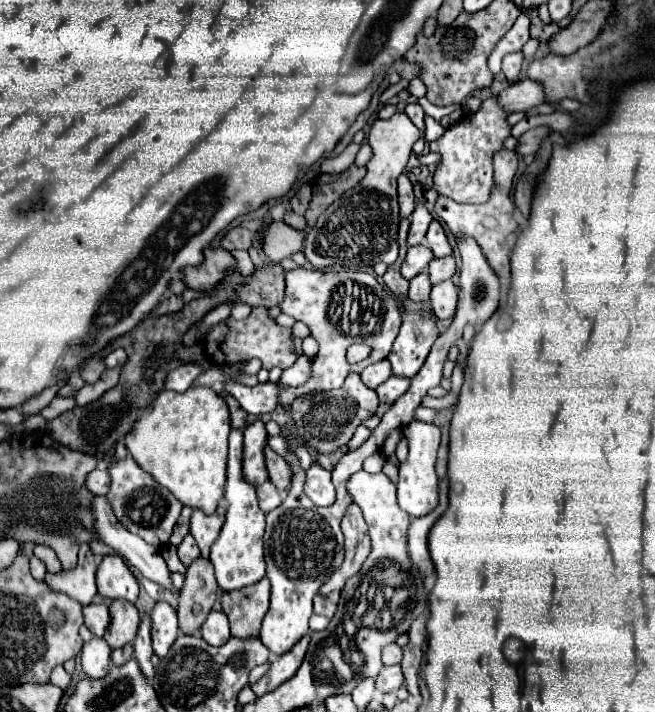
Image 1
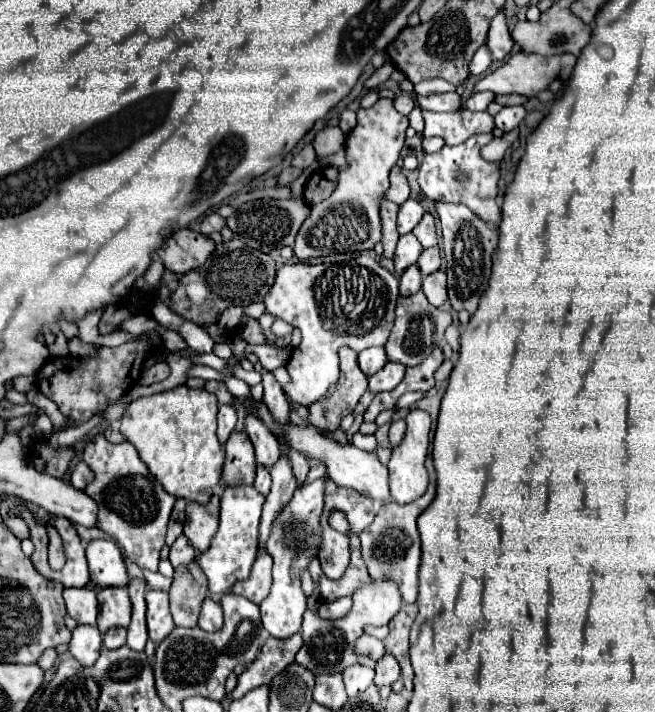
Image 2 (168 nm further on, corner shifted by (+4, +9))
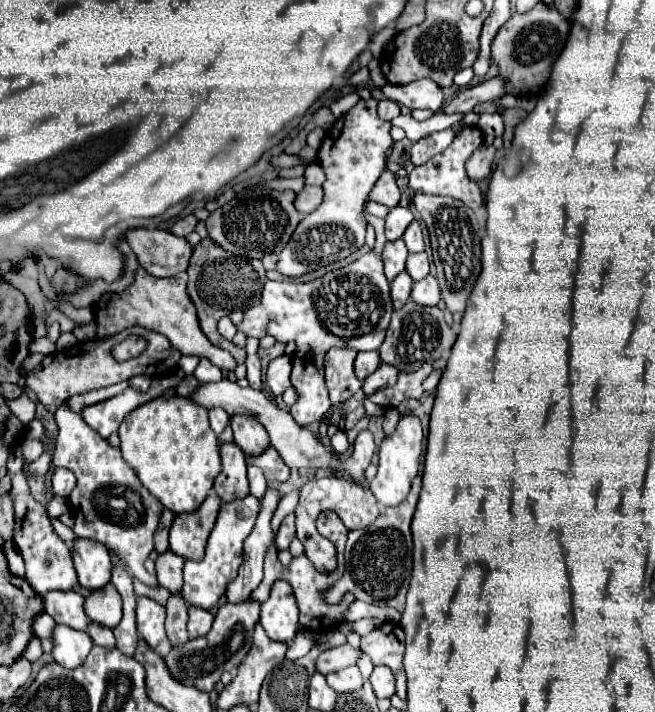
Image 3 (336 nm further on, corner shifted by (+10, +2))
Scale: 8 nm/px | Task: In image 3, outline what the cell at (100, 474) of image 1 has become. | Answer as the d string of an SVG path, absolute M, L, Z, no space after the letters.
M55 469L55 473L53 473L53 495L67 497L75 489L75 485L77 485L77 481L75 481L73 471Z

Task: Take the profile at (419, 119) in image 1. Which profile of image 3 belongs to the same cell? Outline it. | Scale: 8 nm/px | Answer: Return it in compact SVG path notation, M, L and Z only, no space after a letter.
M389 99L379 101L379 117L381 117L381 119L393 121L399 113L401 113L401 109L399 109L397 103L393 103L393 101L389 101Z

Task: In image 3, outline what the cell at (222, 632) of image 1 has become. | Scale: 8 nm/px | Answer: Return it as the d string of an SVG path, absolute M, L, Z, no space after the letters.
M189 607L189 623L187 623L189 639L207 635L211 631L211 625L213 625L213 615L209 611L197 609L197 607Z

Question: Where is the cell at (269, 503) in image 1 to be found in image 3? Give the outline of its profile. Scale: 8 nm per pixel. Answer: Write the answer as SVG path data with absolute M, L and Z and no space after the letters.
M249 467L247 469L247 477L249 477L249 487L251 487L251 495L253 497L257 497L257 499L261 499L263 497L263 493L265 493L265 489L267 489L267 483L265 483L265 477L263 477L263 473L261 473L261 469L257 469L257 467Z

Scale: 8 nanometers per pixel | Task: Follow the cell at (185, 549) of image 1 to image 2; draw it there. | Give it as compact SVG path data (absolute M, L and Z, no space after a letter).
M179 536L173 546L171 546L171 552L169 552L169 562L173 564L173 568L181 566L181 564L187 564L187 562L193 562L195 560L195 548L189 544L187 538Z

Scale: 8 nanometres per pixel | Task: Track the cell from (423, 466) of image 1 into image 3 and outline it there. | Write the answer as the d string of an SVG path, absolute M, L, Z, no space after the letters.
M403 415L397 423L395 433L391 437L385 437L379 447L379 471L377 471L375 479L371 481L371 491L381 505L395 507L407 497L407 493L411 489L411 481L415 479L415 475L419 471L421 451L423 451L421 421L417 415Z

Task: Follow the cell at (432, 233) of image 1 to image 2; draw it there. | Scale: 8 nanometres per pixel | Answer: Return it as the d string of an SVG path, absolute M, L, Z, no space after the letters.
M423 214L421 222L413 228L413 234L419 238L423 248L437 246L437 234L435 234L435 220L431 214Z

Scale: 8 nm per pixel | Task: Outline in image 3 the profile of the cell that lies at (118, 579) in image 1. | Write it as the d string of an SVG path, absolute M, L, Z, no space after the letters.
M77 539L73 547L73 563L79 577L79 583L87 589L101 589L111 581L111 557L105 545L97 545L97 541Z

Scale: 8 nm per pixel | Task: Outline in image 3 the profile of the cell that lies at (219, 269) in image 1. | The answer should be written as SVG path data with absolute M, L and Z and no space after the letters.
M129 229L127 243L155 277L175 277L189 267L193 247L185 237L177 237L165 229Z

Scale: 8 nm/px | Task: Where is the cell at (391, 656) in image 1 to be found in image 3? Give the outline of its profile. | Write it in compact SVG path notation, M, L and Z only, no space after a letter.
M349 643L341 645L341 647L327 649L317 659L317 671L323 673L323 675L327 675L327 673L339 671L339 669L345 669L349 665L355 665L357 659L359 659L359 655L361 655L361 649L355 649Z

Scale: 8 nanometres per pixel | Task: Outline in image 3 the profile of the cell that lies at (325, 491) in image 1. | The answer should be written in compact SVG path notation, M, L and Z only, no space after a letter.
M273 447L265 449L265 453L261 453L259 457L247 457L247 463L263 469L267 481L287 481L291 477L289 467L283 463L283 459Z

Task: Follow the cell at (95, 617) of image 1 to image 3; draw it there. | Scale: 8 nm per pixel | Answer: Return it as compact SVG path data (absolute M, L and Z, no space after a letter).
M53 591L43 595L47 613L57 621L57 625L67 625L77 631L85 631L89 619L85 615L85 599L75 591Z

